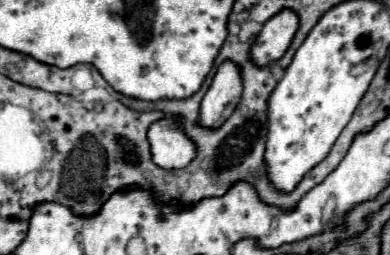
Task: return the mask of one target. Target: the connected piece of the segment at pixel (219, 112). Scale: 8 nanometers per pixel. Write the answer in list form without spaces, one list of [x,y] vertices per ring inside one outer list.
[[[224,61],[214,79],[210,89],[206,91],[200,107],[200,123],[206,127],[220,127],[224,119],[234,111],[236,103],[242,95],[242,73],[240,67],[232,61]]]

